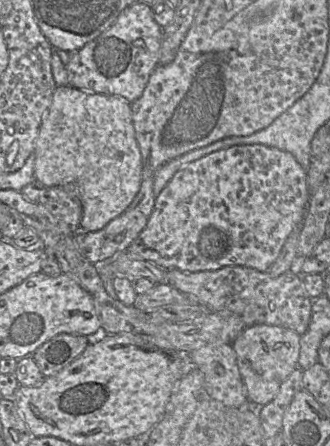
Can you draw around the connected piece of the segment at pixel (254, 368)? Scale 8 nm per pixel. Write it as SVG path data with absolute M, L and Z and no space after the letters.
M267 324L247 326L232 342L240 375L251 404L263 407L277 395L281 384L298 365L300 335L293 330Z

